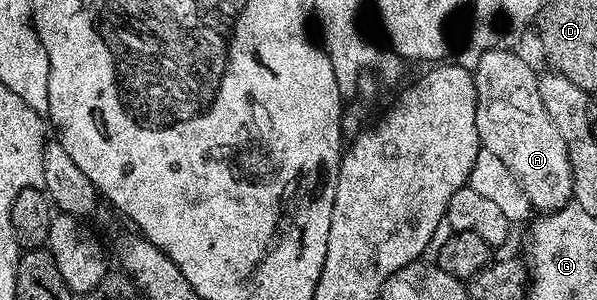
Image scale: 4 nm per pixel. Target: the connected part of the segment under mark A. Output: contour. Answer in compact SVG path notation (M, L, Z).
M505 46L495 47L483 54L473 72L477 91L475 126L482 149L496 154L503 161L503 166L507 166L507 170L515 174L538 213L548 214L570 203L573 194L573 167L569 161L569 151L563 142L563 134L559 134L555 122L551 122L551 114L547 114L547 106L543 106L543 98L539 98L538 79L538 73L533 73L532 66L523 57L508 52Z

